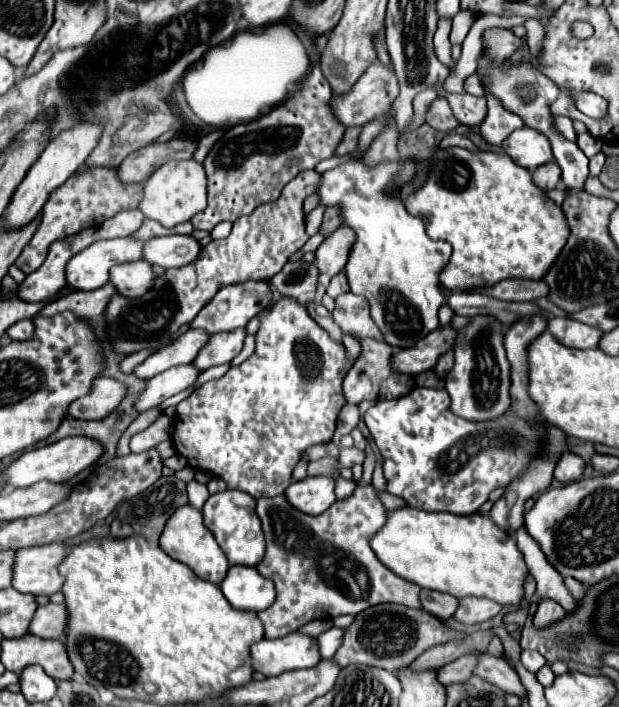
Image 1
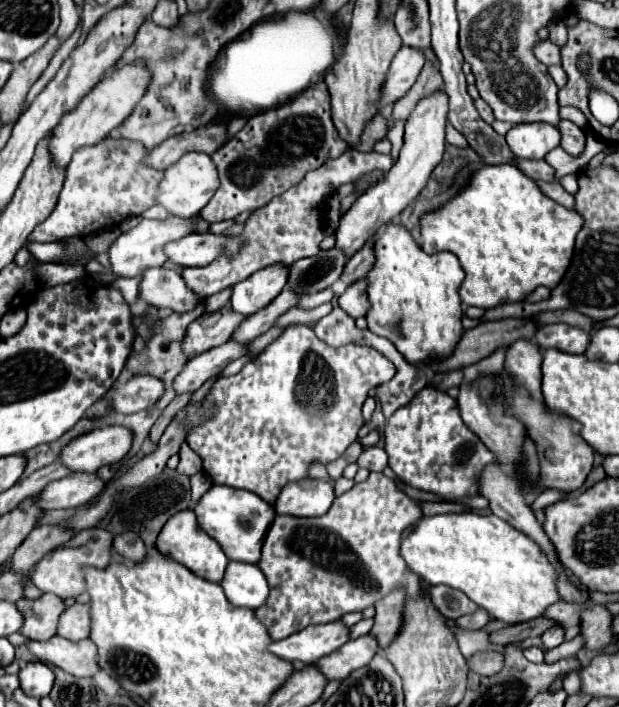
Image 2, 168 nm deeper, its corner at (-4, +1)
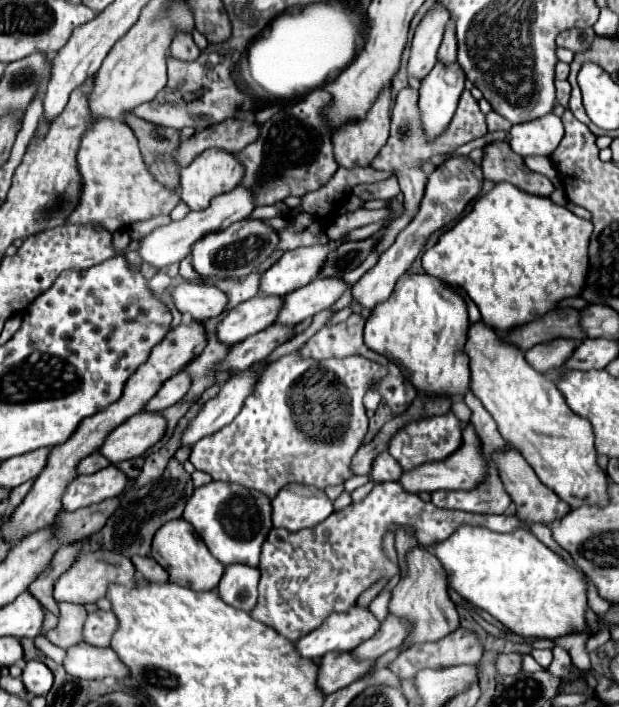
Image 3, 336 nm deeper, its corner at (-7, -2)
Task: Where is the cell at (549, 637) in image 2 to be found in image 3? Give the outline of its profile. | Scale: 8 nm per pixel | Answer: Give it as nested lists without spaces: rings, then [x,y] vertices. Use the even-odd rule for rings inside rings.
[[[555,647],[553,649],[553,663],[549,665],[547,671],[557,679],[565,679],[571,673],[571,657],[569,657],[569,653],[565,649],[561,649],[561,647]]]

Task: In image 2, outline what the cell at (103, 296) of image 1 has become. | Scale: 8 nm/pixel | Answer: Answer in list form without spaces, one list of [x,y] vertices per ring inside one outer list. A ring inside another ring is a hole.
[[[116,278],[110,286],[120,290],[128,304],[138,300],[138,278]]]

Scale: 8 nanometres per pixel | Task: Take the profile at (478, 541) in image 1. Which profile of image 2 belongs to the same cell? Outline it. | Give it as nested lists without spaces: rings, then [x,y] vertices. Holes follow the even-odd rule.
[[[438,514],[438,516],[422,516],[412,524],[412,530],[406,538],[402,538],[400,544],[400,556],[404,558],[406,566],[420,574],[424,582],[430,586],[444,584],[452,586],[460,592],[464,592],[472,602],[476,602],[480,608],[486,608],[490,616],[496,620],[518,624],[528,622],[532,618],[538,618],[544,614],[544,610],[558,602],[556,592],[556,574],[550,562],[540,552],[538,544],[532,542],[526,534],[512,528],[508,522],[496,518],[494,514],[482,516],[482,514]]]

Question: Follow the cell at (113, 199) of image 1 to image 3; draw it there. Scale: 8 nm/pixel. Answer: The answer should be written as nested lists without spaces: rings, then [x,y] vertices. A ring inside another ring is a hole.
[[[99,117],[99,121],[95,121],[95,125],[85,131],[77,161],[83,177],[83,191],[81,201],[67,219],[67,223],[95,223],[103,225],[107,231],[113,233],[137,221],[147,221],[157,215],[169,215],[179,203],[179,195],[171,193],[151,177],[143,163],[131,127],[125,125],[121,119],[109,121],[107,117]]]

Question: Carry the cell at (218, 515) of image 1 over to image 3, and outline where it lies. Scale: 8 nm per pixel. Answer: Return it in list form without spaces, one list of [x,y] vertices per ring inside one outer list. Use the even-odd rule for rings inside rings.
[[[211,481],[197,487],[185,505],[183,519],[193,525],[211,555],[223,565],[245,563],[257,567],[261,545],[273,527],[271,501],[263,493],[223,481]]]

